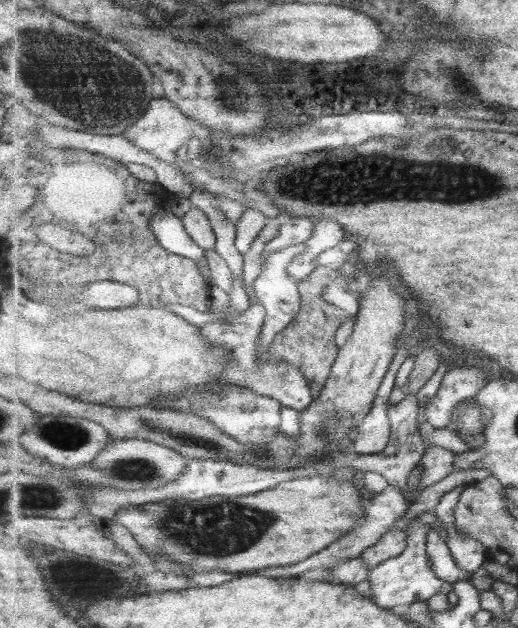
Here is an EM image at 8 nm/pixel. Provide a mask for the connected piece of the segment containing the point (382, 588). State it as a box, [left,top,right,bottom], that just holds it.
[368,522,454,609]

